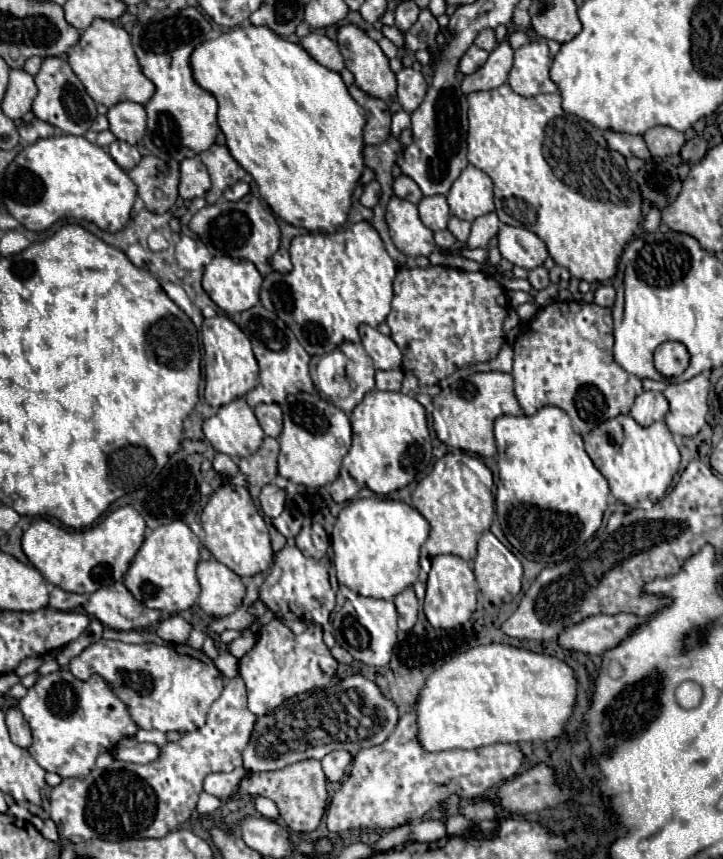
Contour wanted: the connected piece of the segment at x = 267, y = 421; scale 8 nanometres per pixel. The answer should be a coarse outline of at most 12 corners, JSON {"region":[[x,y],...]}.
{"region":[[279,404],[255,406],[255,416],[267,436],[283,428]]}

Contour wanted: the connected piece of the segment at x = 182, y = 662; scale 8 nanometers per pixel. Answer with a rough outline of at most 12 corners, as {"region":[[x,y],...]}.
{"region":[[99,640],[99,674],[143,730],[191,732],[223,690],[189,644]]}

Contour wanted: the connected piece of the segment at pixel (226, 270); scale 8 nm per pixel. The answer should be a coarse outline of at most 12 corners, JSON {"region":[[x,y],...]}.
{"region":[[213,258],[203,290],[225,312],[259,302],[261,274],[247,260]]}

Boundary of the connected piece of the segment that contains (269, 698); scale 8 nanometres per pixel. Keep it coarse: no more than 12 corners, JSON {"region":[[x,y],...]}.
{"region":[[277,618],[239,660],[249,710],[325,688],[337,660],[321,626]]}

